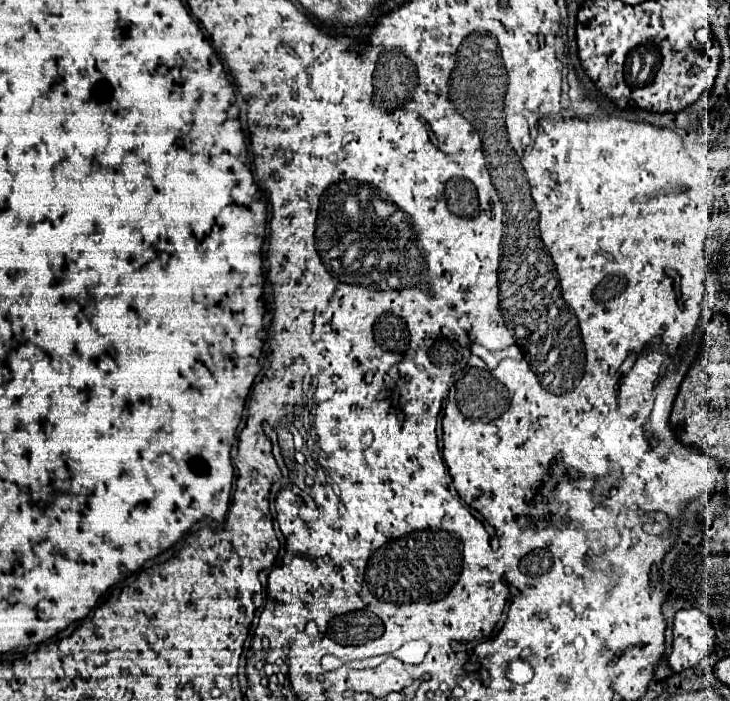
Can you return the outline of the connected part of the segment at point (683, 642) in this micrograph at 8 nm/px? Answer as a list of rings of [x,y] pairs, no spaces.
[[[680,609],[674,621],[674,645],[668,663],[674,671],[698,665],[714,647],[712,619],[700,609]]]

